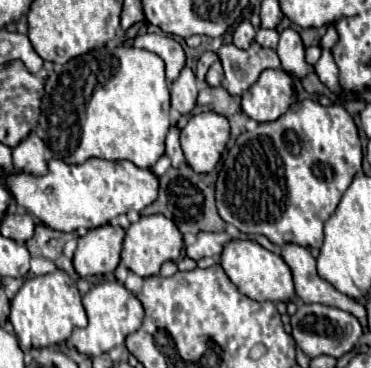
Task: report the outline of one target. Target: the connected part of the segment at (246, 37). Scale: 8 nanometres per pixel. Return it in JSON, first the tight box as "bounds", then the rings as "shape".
{"bounds":[234,20,256,50],"shape":[[[244,20],[244,22],[240,22],[240,26],[234,30],[234,46],[246,50],[246,48],[250,48],[250,44],[254,42],[254,36],[256,36],[254,26],[252,26],[248,20]]]}

